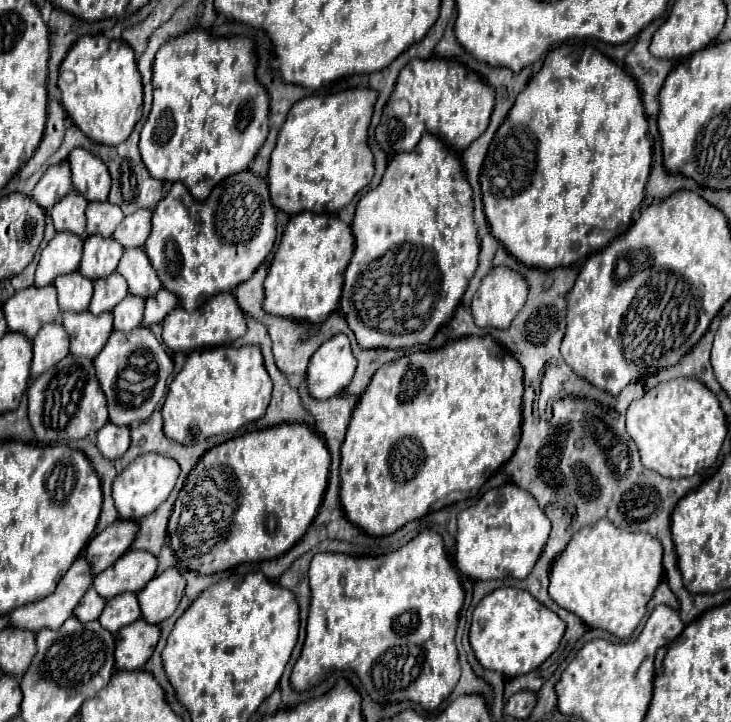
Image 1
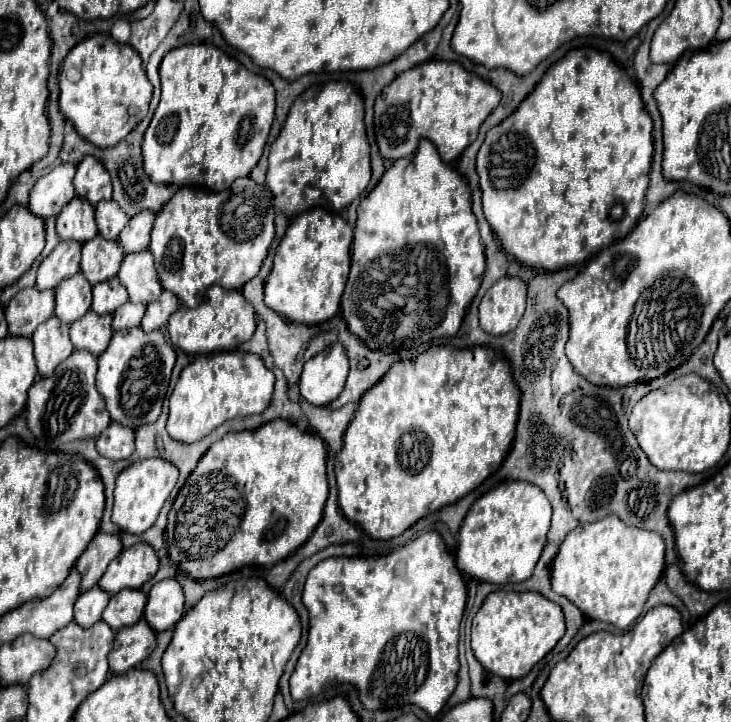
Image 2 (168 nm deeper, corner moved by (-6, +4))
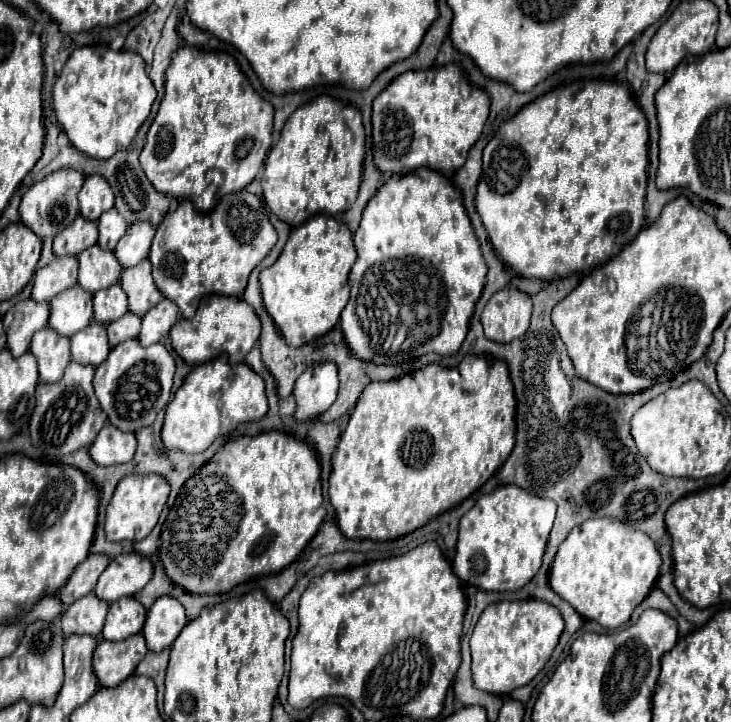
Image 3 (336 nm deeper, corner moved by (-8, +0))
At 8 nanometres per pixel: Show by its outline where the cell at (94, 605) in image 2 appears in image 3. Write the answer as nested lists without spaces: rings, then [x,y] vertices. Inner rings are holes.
[[[94,594],[80,598],[72,606],[68,606],[62,614],[64,636],[88,634],[98,638],[106,622],[106,612],[108,612],[108,604],[98,600]]]

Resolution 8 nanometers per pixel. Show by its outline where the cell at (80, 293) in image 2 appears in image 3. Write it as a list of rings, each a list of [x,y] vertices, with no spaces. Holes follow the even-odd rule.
[[[80,286],[60,292],[50,300],[48,326],[58,334],[70,338],[92,322],[92,294]]]

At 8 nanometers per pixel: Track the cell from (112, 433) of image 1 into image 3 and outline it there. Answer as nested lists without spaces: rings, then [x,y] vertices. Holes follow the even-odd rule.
[[[104,424],[88,452],[98,466],[126,464],[134,458],[136,438],[132,432],[120,432],[118,428],[112,428],[112,424]]]

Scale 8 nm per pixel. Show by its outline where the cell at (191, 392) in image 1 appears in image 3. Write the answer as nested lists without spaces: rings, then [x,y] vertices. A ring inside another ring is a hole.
[[[210,360],[208,364],[196,366],[184,378],[184,384],[176,390],[174,398],[166,406],[160,438],[168,450],[196,454],[210,448],[216,438],[234,432],[236,426],[260,420],[266,412],[268,400],[264,396],[264,380],[260,380],[260,376],[256,376],[248,364]]]

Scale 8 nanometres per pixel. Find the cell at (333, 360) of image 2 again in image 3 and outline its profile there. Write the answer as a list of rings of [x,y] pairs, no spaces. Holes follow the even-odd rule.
[[[324,362],[308,368],[294,384],[296,398],[296,422],[318,418],[326,412],[338,396],[336,364]]]

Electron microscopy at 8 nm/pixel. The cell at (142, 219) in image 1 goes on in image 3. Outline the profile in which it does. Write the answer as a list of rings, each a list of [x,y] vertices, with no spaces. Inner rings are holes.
[[[136,222],[128,228],[124,238],[116,246],[118,252],[114,252],[118,254],[118,262],[122,264],[122,268],[132,268],[148,256],[154,232],[156,230],[148,222]]]

